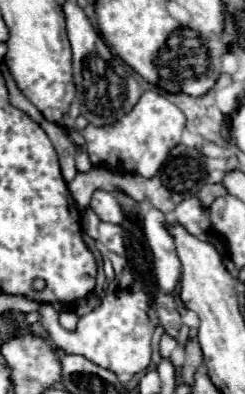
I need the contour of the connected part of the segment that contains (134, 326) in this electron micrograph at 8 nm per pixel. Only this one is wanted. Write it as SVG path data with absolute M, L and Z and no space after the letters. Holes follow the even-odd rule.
M115 290L105 294L101 304L95 306L89 314L81 316L77 328L65 330L57 320L57 310L49 304L41 306L41 322L53 342L53 346L65 354L81 354L101 368L111 368L117 376L133 376L145 370L151 362L151 336L153 324L147 318L149 296L141 290ZM127 294L127 296L125 296Z

